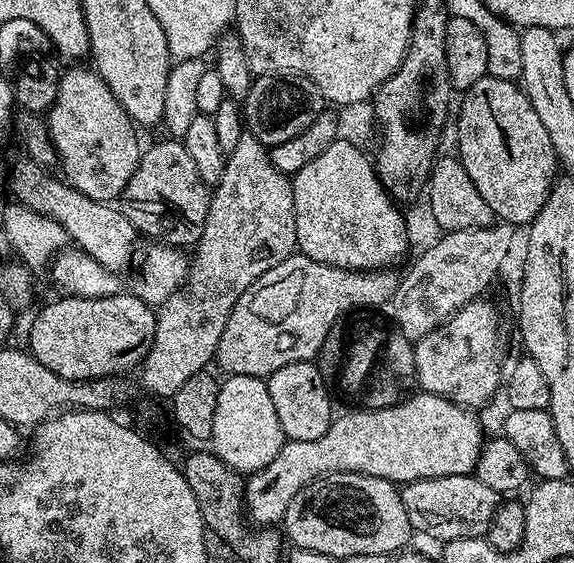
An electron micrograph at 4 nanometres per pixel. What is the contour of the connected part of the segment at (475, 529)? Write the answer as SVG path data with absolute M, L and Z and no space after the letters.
M468 473L408 481L401 486L400 492L411 530L415 534L435 537L438 543L469 537L485 538L500 504L500 495L492 491L492 487L480 483L480 479Z

